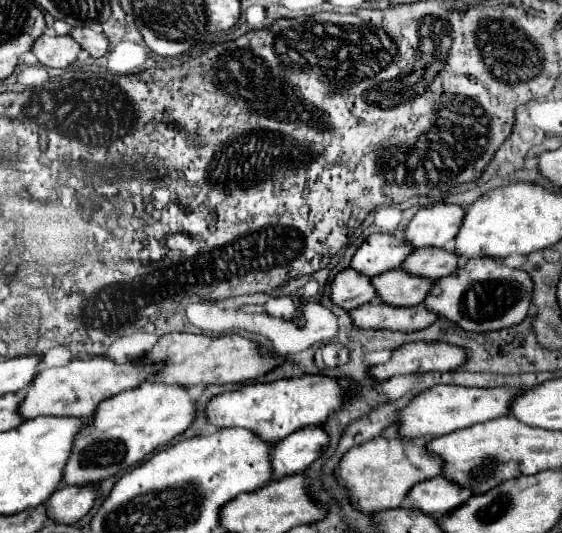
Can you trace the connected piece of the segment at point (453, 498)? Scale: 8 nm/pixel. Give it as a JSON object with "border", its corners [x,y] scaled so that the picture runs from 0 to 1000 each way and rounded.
{"border":[[[772,895],[740,906],[722,932],[737,944],[737,955],[747,955],[754,966],[779,970],[819,951],[836,929],[840,925],[826,925],[826,917],[811,917],[811,910],[797,910],[790,895]]]}

